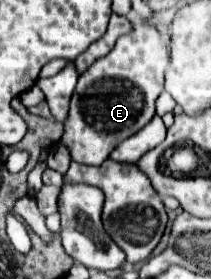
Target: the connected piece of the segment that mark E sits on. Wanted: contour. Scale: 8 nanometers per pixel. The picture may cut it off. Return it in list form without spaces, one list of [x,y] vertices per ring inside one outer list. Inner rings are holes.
[[[134,19],[132,31],[122,35],[108,55],[94,61],[78,77],[62,135],[62,145],[68,147],[72,159],[84,165],[102,165],[120,141],[138,133],[154,117],[154,101],[164,89],[166,69],[168,47],[160,31]]]

